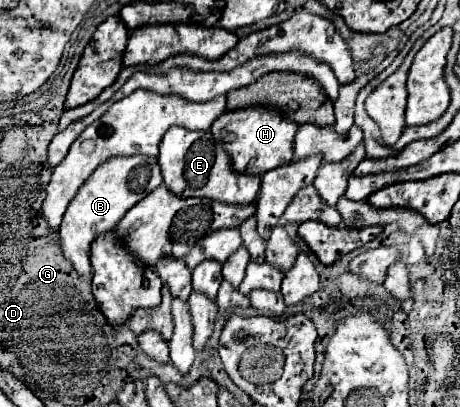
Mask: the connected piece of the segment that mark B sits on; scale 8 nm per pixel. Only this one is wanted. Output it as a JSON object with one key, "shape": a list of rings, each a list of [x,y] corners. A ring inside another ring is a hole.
{"shape":[[[128,156],[128,158],[112,158],[98,168],[92,178],[80,188],[74,196],[72,204],[64,214],[64,220],[58,228],[58,242],[64,258],[76,268],[80,276],[88,276],[92,272],[90,266],[90,244],[116,228],[116,224],[124,218],[124,214],[148,196],[152,190],[162,186],[162,174],[158,168],[158,160],[152,156]]]}

